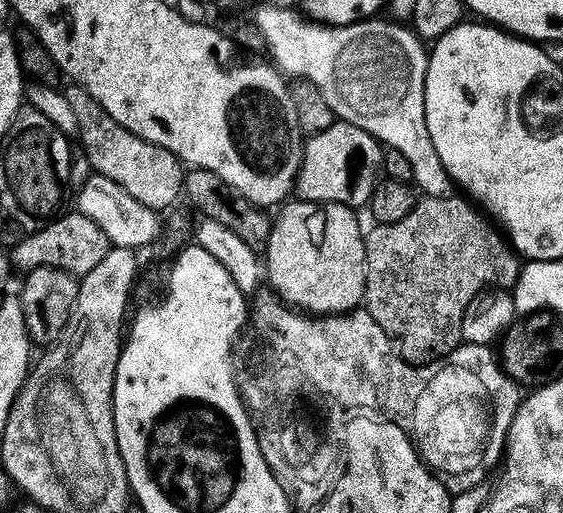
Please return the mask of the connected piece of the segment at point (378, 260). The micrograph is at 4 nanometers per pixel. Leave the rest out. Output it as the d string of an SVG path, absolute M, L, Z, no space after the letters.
M454 194L422 195L415 202L412 213L408 213L408 217L404 217L401 221L396 221L395 223L380 223L371 226L371 231L369 228L364 235L366 240L366 294L364 296L364 310L372 316L376 321L376 325L380 325L380 329L384 329L384 333L388 333L391 344L396 348L398 354L406 360L407 364L410 365L431 362L433 355L430 354L433 351L443 351L446 354L443 356L446 357L453 356L459 343L462 342L462 322L464 321L464 313L468 309L468 301L472 301L472 297L476 297L480 291L513 288L514 282L518 280L520 259L512 250L509 242L497 230L494 232L490 228L491 220L469 198L463 197L461 194L458 194L459 196Z

